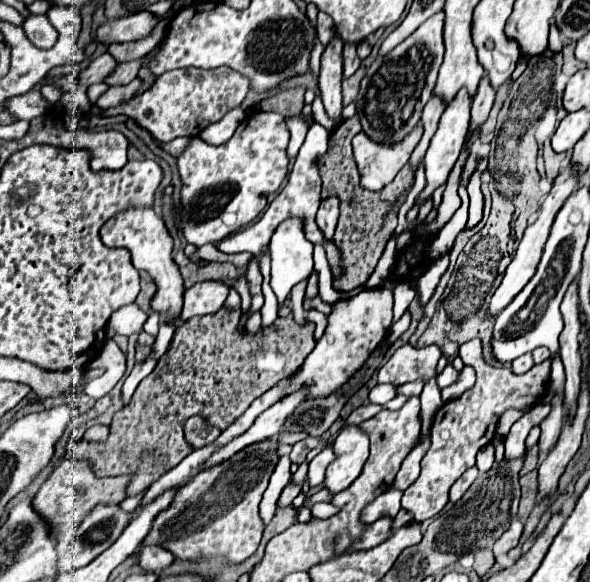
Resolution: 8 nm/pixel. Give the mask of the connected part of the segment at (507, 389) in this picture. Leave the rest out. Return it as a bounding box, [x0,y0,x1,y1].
[401,338,551,520]

